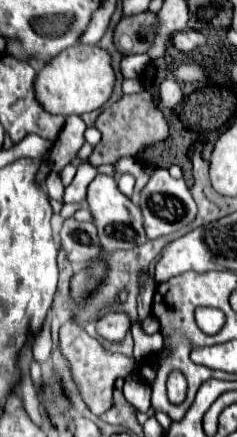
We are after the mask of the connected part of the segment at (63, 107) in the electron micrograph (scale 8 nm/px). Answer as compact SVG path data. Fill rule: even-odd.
M76 44L52 58L52 62L46 62L42 68L38 68L38 76L34 82L36 96L40 98L40 104L48 108L52 114L84 114L90 110L100 108L112 94L114 88L114 70L110 64L110 54L104 52L98 46L86 46Z

